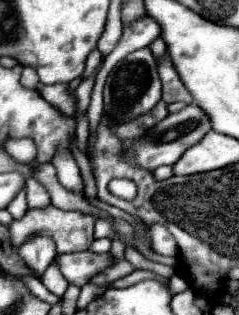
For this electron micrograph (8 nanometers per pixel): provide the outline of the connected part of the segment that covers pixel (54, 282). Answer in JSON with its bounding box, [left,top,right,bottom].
[42,262,68,298]

